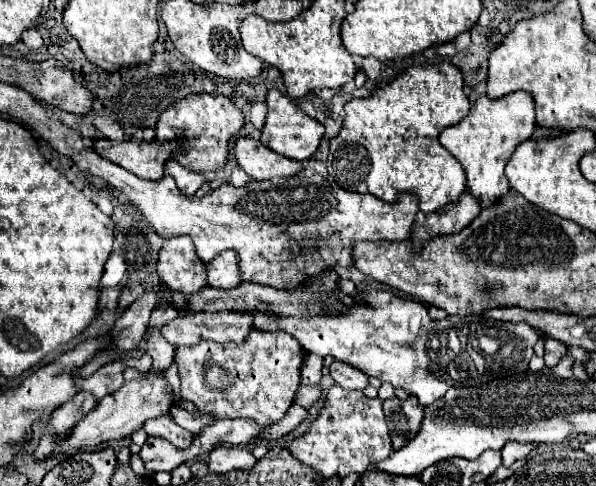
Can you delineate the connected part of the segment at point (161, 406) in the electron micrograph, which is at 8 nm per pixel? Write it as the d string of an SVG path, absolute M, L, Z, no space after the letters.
M152 372L146 380L124 382L124 386L120 390L116 390L114 394L104 396L98 402L98 406L90 414L86 414L84 420L80 420L68 436L64 436L64 440L58 440L56 450L54 450L52 456L72 454L72 452L80 452L80 450L94 450L102 442L132 436L134 432L138 432L144 426L146 420L158 418L158 416L162 416L164 412L170 410L172 398L166 394L166 390L172 390L172 388L158 376L158 372Z

